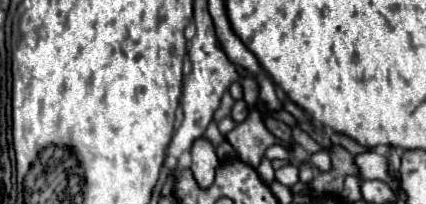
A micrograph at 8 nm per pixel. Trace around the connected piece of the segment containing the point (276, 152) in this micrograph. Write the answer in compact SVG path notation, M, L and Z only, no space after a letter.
M274 144L266 150L265 157L269 160L288 160L290 158L290 153L280 144Z

